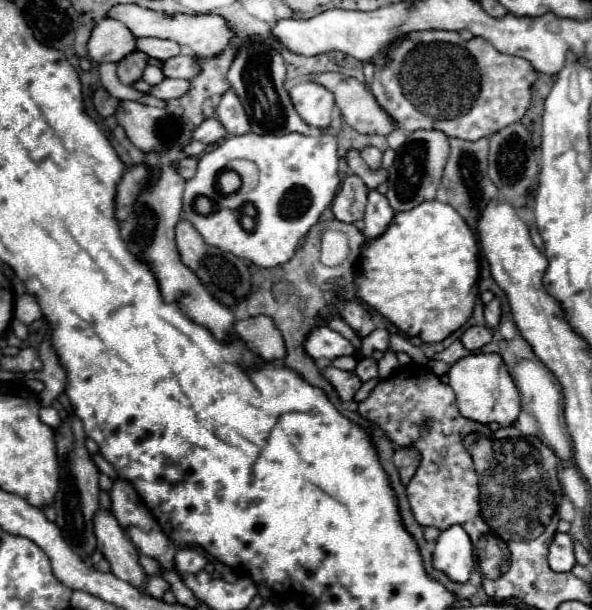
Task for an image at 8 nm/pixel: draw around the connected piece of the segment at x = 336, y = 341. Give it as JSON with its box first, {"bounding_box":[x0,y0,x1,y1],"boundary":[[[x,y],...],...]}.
{"bounding_box":[303,325,355,359],"boundary":[[[327,325],[313,327],[303,341],[303,349],[313,359],[321,359],[321,357],[335,359],[335,357],[355,353],[355,347],[351,345],[351,341],[345,339],[343,335],[339,335],[337,331],[329,329]]]}

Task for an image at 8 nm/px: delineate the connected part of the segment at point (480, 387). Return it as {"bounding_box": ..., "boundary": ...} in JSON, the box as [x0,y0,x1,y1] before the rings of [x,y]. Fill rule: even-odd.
{"bounding_box":[447,353,521,425],"boundary":[[[473,353],[463,359],[459,359],[447,373],[449,385],[457,395],[457,407],[459,413],[467,419],[473,419],[477,423],[499,423],[499,425],[511,425],[521,411],[519,391],[509,375],[509,369],[501,355],[497,353]]]}

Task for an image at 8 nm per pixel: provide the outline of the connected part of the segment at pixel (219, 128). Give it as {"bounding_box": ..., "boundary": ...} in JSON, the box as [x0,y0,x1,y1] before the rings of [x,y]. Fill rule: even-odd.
{"bounding_box":[193,119,227,145],"boundary":[[[205,119],[195,131],[193,131],[193,139],[205,143],[205,145],[211,145],[211,143],[217,143],[221,137],[225,137],[227,131],[225,127],[217,121],[217,119]]]}

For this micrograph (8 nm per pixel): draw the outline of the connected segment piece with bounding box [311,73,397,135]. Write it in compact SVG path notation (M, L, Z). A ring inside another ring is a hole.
M321 73L311 75L311 79L331 89L343 119L355 131L367 135L389 135L397 129L397 123L377 103L367 85L359 83L355 77L347 77L341 73Z

